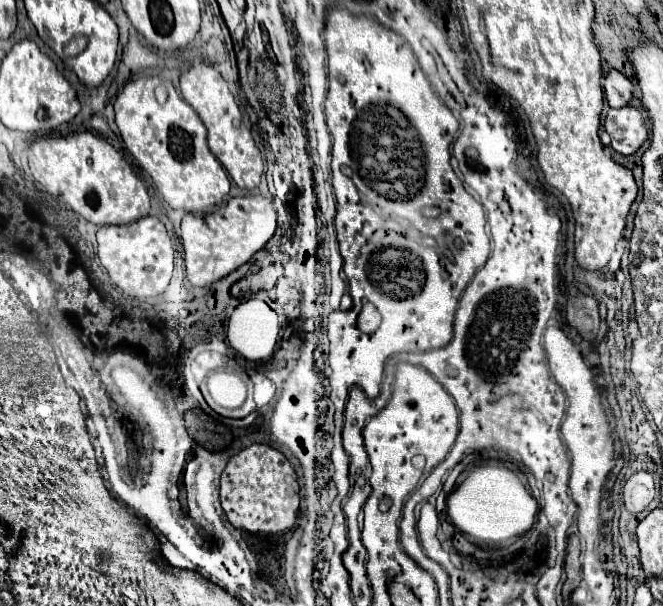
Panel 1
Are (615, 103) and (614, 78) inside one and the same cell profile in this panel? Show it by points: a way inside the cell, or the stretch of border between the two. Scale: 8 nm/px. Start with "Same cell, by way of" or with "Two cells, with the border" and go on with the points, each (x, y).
Same cell, by way of (609, 88)

